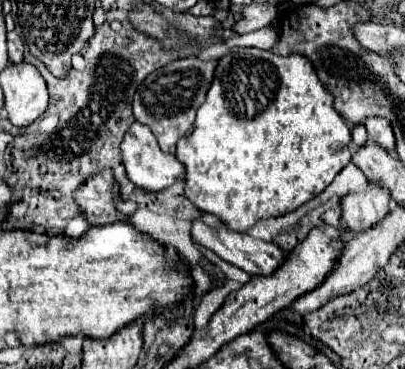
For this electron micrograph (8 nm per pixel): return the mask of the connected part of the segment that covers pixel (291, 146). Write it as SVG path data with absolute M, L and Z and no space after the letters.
M236 47L232 51L228 51L216 67L216 75L212 81L212 87L206 95L206 103L198 109L198 117L194 123L194 129L182 137L176 145L176 159L186 167L186 197L204 213L216 215L222 223L226 223L232 231L246 231L248 227L252 227L258 219L270 219L270 217L280 217L286 213L296 211L302 203L310 201L314 195L322 193L332 181L334 177L350 163L350 127L348 123L338 115L338 111L334 109L334 97L324 89L324 85L320 83L320 79L314 73L314 67L310 65L310 61L302 55L288 55L288 57L280 57L272 51L264 51L264 49L242 49Z

